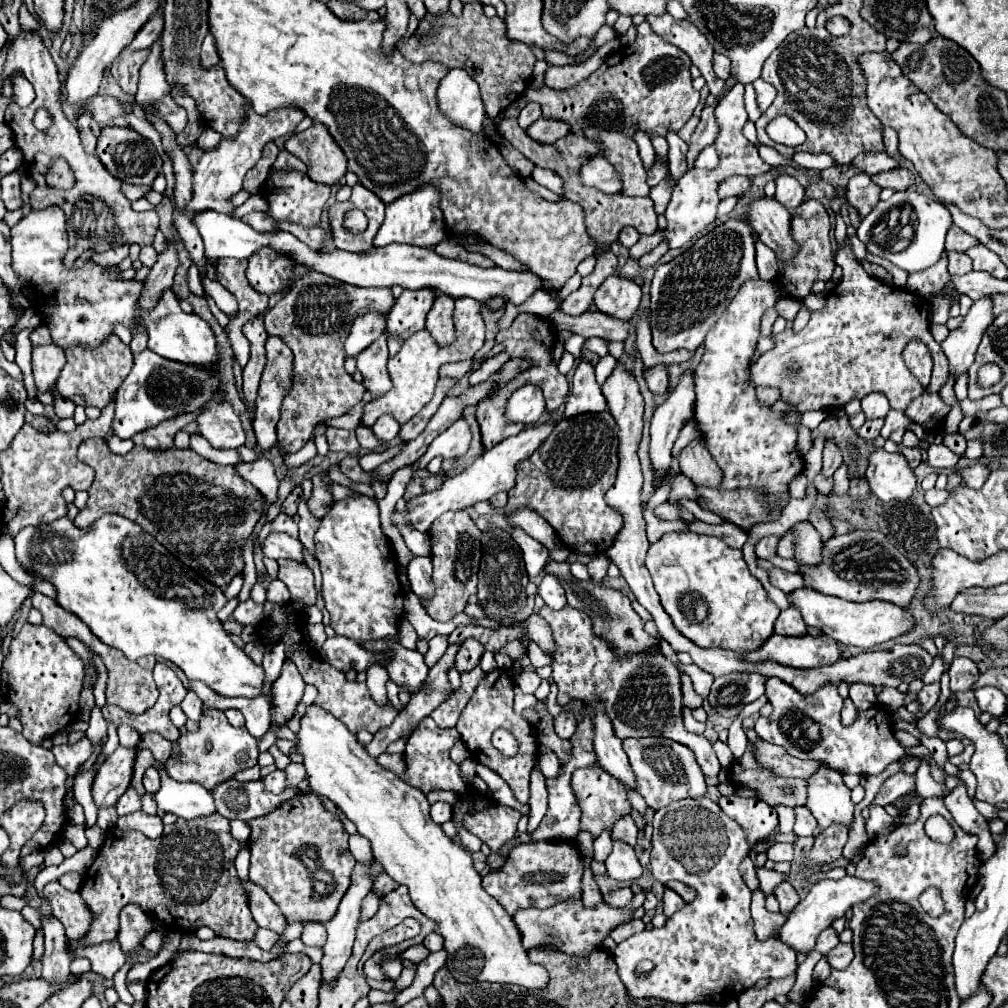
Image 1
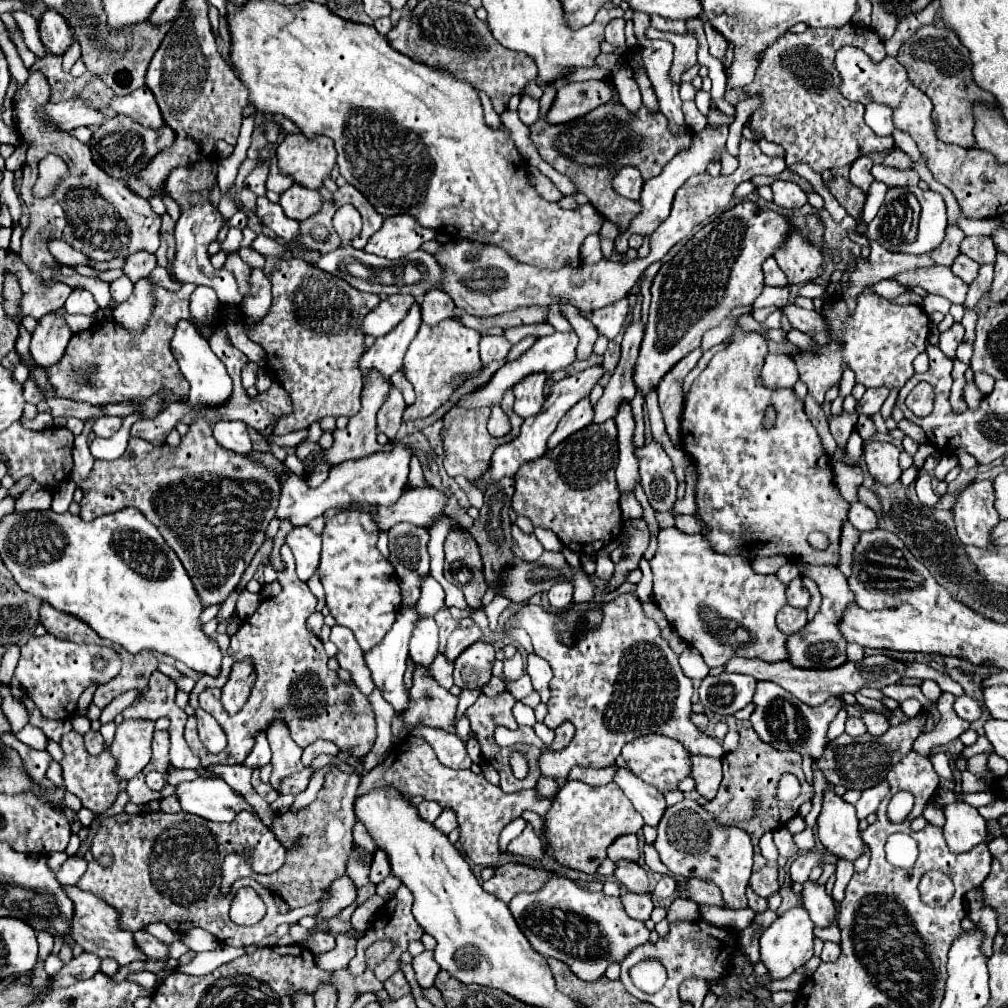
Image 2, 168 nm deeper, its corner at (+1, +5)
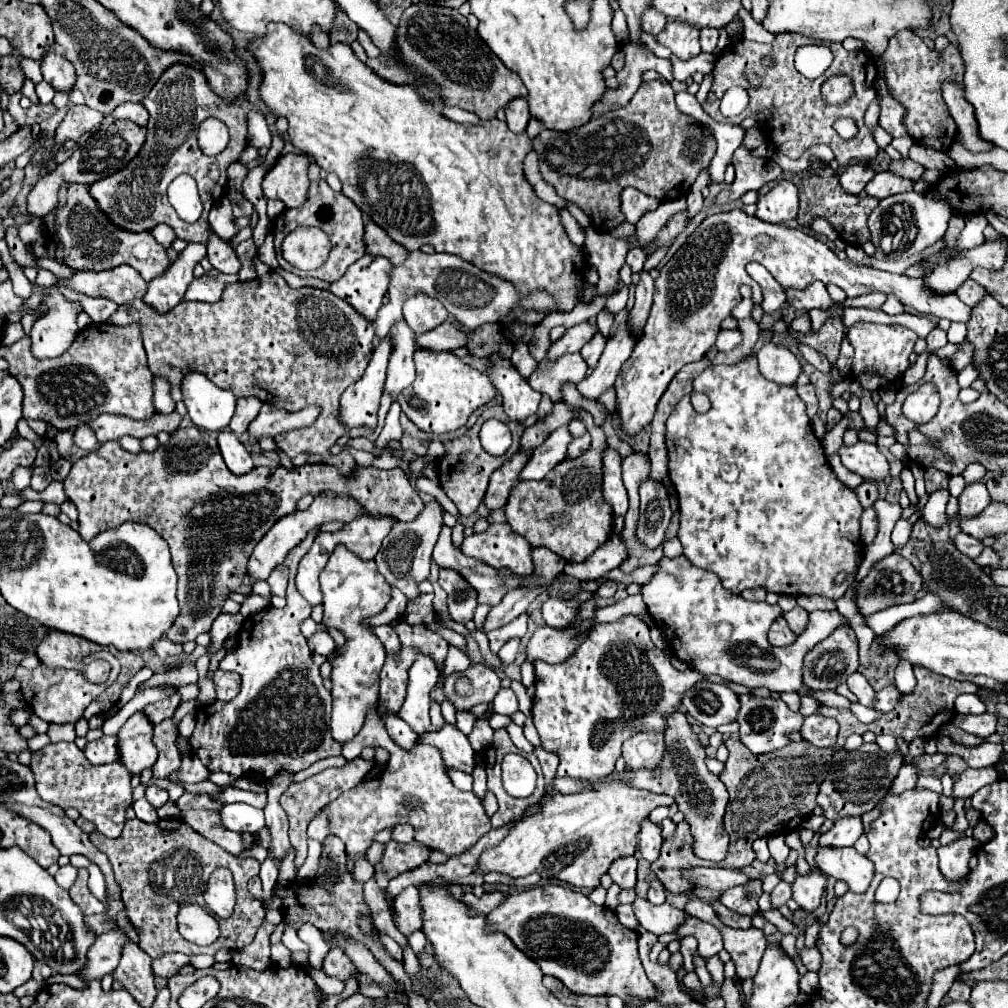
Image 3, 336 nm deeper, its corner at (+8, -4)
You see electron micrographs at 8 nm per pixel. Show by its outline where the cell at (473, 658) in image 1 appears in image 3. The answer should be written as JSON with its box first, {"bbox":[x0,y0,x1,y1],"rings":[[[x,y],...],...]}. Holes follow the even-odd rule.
{"bbox":[443,664,501,712],"rings":[[[471,664],[465,672],[463,672],[471,684],[473,684],[473,694],[467,696],[467,698],[461,698],[453,692],[453,680],[455,680],[455,674],[451,674],[447,678],[447,686],[443,688],[445,690],[445,696],[447,700],[453,702],[455,710],[457,712],[463,712],[463,710],[471,710],[473,706],[477,704],[483,704],[483,702],[491,702],[495,698],[495,694],[499,692],[501,684],[499,684],[499,676],[495,674],[493,668],[485,666],[485,664]]]}

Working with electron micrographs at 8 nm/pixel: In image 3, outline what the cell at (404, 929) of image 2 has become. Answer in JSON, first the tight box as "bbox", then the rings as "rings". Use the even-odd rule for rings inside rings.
{"bbox":[393,886,421,936],"rings":[[[415,886],[405,888],[395,900],[393,900],[393,922],[397,930],[403,936],[411,936],[415,930],[421,930],[421,920],[419,920],[419,892]]]}

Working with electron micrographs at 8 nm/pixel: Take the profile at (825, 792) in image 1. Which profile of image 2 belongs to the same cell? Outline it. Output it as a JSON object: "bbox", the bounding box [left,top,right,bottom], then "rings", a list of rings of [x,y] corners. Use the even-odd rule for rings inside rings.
{"bbox":[818,785,864,861],"rings":[[[832,785],[824,795],[824,807],[818,817],[818,839],[824,851],[836,859],[856,861],[864,853],[854,805],[838,797]]]}

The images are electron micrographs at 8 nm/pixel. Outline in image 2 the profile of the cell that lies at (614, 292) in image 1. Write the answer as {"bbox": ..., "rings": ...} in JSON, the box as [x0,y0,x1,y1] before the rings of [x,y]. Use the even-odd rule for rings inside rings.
{"bbox":[590,299,628,341],"rings":[[[620,299],[616,303],[612,303],[610,307],[594,311],[590,315],[590,321],[594,323],[594,327],[598,329],[600,335],[604,335],[606,339],[612,341],[622,329],[626,313],[628,313],[628,299]]]}

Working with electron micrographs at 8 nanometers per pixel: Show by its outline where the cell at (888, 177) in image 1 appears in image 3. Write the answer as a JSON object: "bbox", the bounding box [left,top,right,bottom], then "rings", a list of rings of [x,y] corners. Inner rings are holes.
{"bbox":[865,172,913,198],"rings":[[[877,172],[865,186],[865,192],[873,198],[887,198],[891,194],[901,194],[909,190],[913,190],[913,182],[907,178],[895,176],[891,172]]]}

